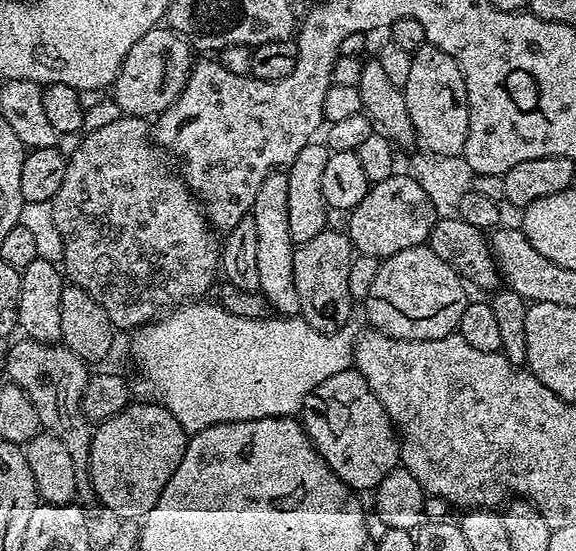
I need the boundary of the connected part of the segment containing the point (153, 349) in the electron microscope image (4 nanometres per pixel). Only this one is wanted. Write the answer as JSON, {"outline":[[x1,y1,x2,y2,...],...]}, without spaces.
{"outline":[[192,301,168,310,162,317,134,328,129,335,131,355,144,377,155,386,158,402,177,417,188,433,209,429,209,425,218,423,294,416,302,408,305,397,309,397,321,381,352,366,355,340,361,331,358,322,352,321,333,333,321,333,302,317,250,319,227,312,218,302,203,302,207,301]]}

